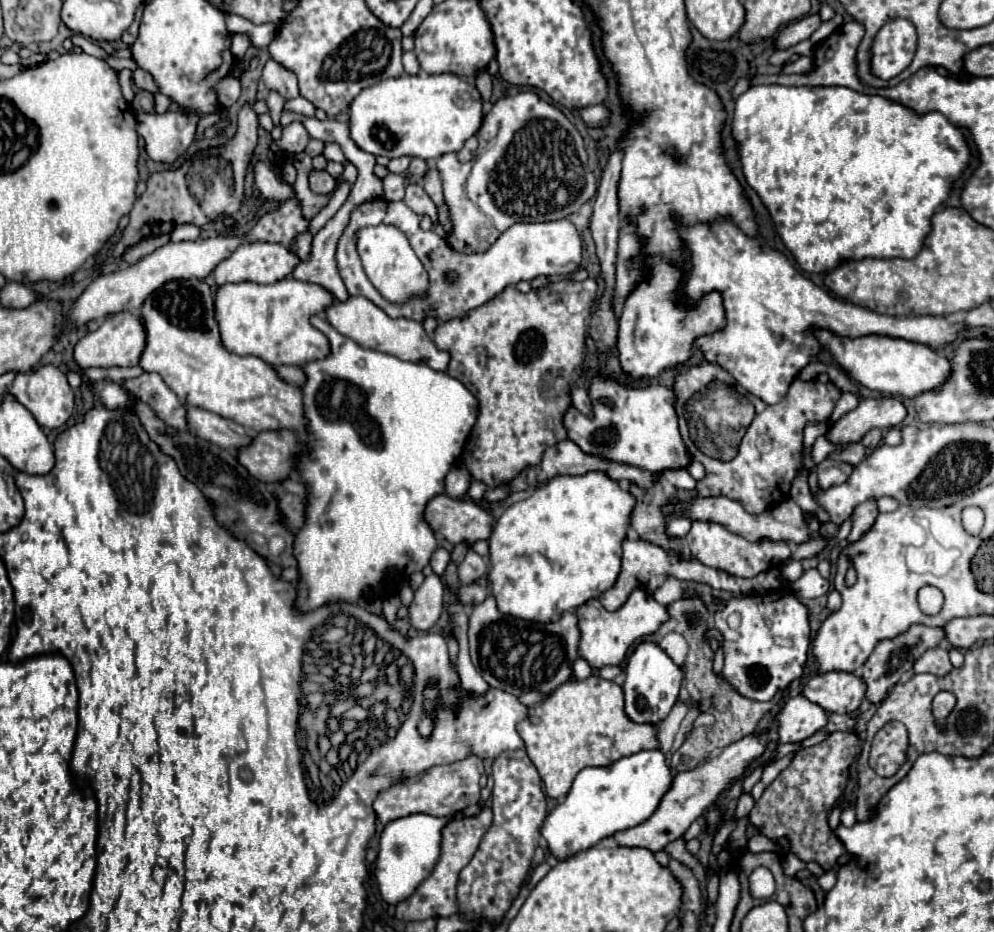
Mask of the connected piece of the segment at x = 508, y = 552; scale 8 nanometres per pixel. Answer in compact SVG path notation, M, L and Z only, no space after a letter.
M600 470L582 476L554 476L526 500L512 504L496 522L488 540L492 564L488 580L498 610L532 622L556 622L562 612L576 610L584 602L610 590L620 574L622 542L626 540L634 506L636 498Z

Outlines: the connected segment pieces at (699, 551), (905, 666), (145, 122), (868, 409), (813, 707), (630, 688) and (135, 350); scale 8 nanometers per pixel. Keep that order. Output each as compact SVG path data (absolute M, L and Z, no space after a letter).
M692 522L690 532L686 534L686 542L690 546L692 558L698 558L702 564L724 570L734 576L752 578L760 572L766 572L770 568L780 566L792 552L792 546L786 542L772 542L772 540L760 540L760 542L748 542L746 538L732 534L722 524L716 522Z
M922 624L910 626L906 632L898 634L892 640L882 640L874 648L874 652L870 654L870 658L866 660L866 664L862 668L862 680L866 682L866 698L872 704L880 704L886 698L888 688L892 688L900 680L900 674L908 672L916 658L920 658L928 648L938 646L942 640L944 640L942 628L930 628L930 626L922 626Z
M136 112L136 132L144 138L144 148L154 162L174 164L194 140L198 116L184 112L146 114Z
M864 398L860 400L858 408L828 428L826 440L834 444L836 450L844 450L846 446L860 442L868 430L892 428L898 426L904 418L906 408L902 406L900 398Z
M804 696L790 698L774 718L778 744L800 742L804 738L810 738L814 732L826 726L826 720L828 714L818 704L806 700Z
M642 642L626 664L626 682L622 686L624 698L626 698L626 716L636 724L660 724L672 706L678 700L678 690L682 682L682 670L676 666L664 650L660 650L652 642Z
M120 312L120 314L108 316L106 322L102 322L96 332L88 332L74 346L74 362L80 368L114 368L114 366L130 368L138 364L144 344L146 344L146 334L140 318L130 312Z

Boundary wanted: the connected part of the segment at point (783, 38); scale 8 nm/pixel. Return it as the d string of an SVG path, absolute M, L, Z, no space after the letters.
M812 14L812 16L806 16L794 24L788 24L776 38L774 42L774 48L776 50L788 50L792 46L796 46L798 42L806 40L812 36L812 32L822 24L820 16L818 14Z

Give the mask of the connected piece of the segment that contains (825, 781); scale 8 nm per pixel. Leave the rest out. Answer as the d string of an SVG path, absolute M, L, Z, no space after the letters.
M834 732L828 740L798 750L792 764L778 774L752 808L750 824L772 842L786 838L790 842L790 852L796 858L802 862L818 862L824 872L830 872L844 854L844 846L828 826L828 812L846 788L848 768L856 754L858 736L854 732Z

